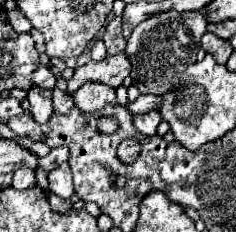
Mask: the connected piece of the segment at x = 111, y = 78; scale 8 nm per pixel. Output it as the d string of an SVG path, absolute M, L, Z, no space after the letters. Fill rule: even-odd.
M127 53L107 55L103 61L87 61L85 65L75 69L75 75L69 79L67 91L77 91L85 81L101 81L111 87L119 87L123 79L131 73L131 61L127 59Z

